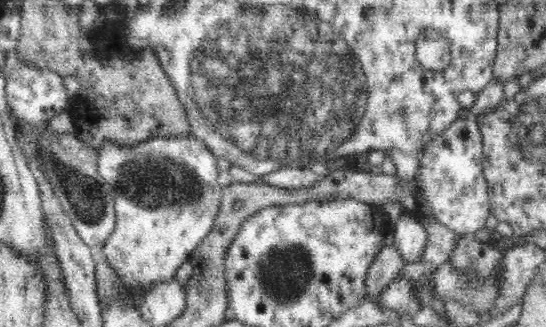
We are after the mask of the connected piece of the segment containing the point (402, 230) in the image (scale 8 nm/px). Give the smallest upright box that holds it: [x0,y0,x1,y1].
[392,213,427,263]

